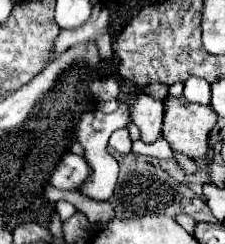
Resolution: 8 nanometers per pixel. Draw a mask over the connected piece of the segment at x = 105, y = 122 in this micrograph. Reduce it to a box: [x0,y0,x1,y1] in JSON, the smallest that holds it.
[77,103,129,201]

